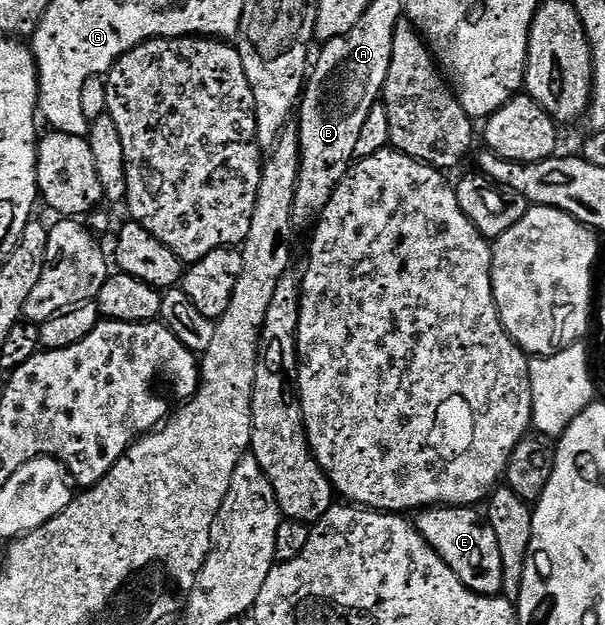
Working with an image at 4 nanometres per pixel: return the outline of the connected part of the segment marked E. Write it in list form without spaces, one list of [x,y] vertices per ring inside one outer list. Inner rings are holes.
[[[437,506],[427,508],[416,526],[430,547],[457,573],[466,587],[478,595],[499,596],[506,587],[499,537],[489,520],[475,508]]]

